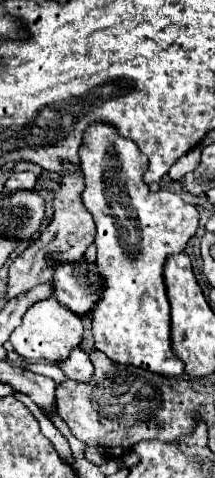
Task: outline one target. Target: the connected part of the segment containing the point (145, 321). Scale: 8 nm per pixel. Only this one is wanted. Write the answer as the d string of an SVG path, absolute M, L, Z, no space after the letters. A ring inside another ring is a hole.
M107 122L87 126L79 160L85 176L83 204L97 226L97 266L103 278L103 296L91 314L95 348L117 364L131 364L161 376L181 376L183 362L171 350L163 264L169 254L185 250L197 230L199 210L175 192L151 192L143 182L149 166L145 154Z

